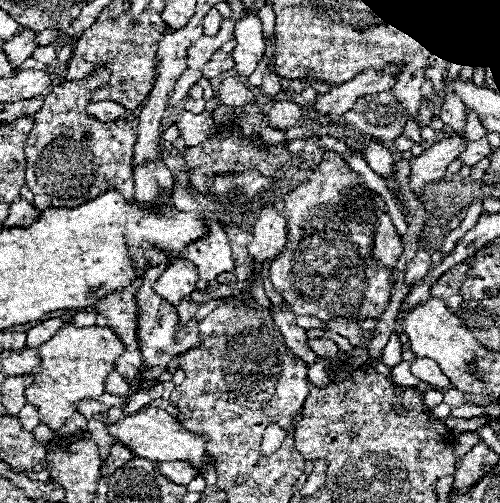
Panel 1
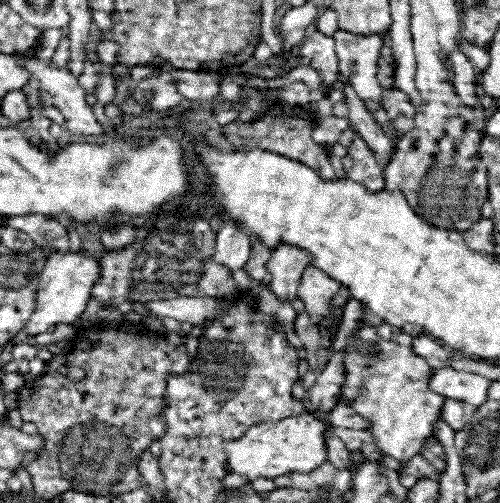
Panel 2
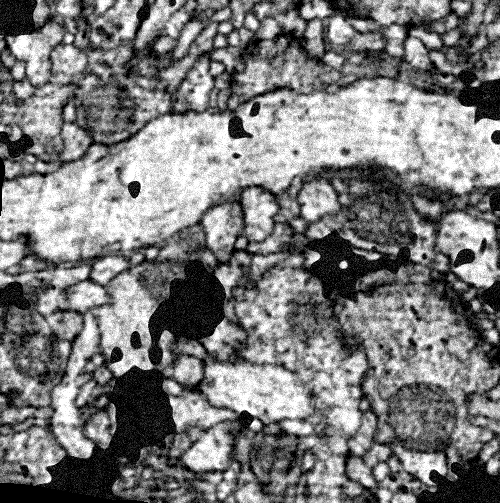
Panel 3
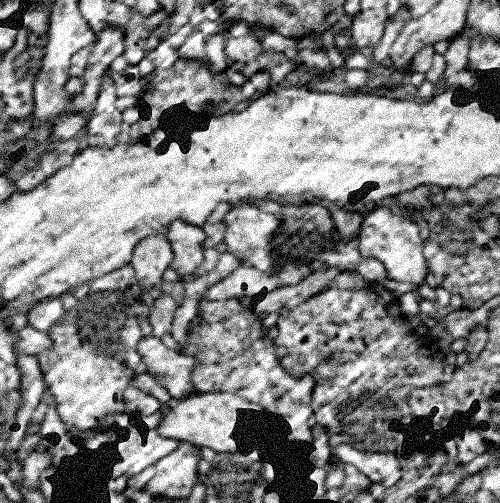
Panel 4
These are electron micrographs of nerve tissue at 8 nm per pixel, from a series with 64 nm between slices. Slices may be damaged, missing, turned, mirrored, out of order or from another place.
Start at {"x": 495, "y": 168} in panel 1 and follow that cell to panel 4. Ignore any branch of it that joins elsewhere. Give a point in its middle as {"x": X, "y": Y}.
{"x": 455, "y": 57}

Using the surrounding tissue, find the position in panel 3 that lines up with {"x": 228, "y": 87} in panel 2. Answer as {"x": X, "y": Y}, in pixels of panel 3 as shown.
{"x": 340, "y": 33}

